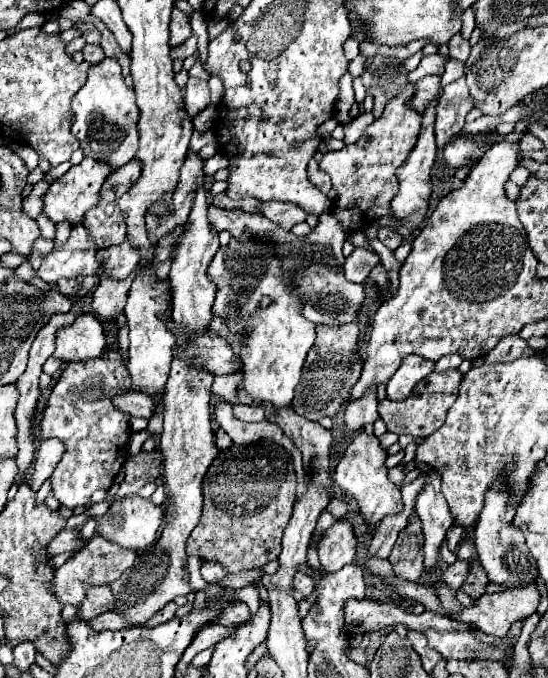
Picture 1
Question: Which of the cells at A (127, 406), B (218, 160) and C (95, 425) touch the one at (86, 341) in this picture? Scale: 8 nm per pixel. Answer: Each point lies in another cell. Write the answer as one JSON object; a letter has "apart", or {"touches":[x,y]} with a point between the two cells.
{"A":"apart","B":"apart","C":{"touches":[87,360]}}

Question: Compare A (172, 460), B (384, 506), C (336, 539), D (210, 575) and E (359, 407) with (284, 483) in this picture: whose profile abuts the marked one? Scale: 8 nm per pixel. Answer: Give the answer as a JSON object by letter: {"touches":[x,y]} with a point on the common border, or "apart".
{"A":{"touches":[202,504]},"B":"apart","C":"apart","D":{"touches":[218,562]},"E":"apart"}

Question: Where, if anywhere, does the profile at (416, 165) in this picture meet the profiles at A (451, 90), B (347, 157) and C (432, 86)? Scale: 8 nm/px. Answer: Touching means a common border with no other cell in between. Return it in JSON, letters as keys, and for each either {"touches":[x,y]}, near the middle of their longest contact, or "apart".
{"A":{"touches":[434,125]},"B":{"touches":[401,164]},"C":{"touches":[427,105]}}

